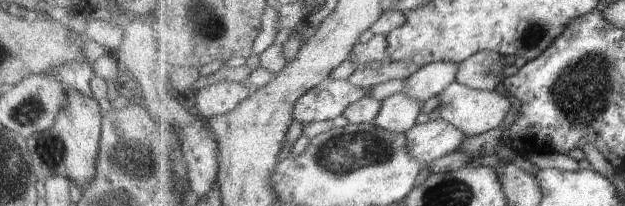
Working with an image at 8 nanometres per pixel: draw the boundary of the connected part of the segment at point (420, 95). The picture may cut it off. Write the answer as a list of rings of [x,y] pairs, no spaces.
[[[435,61],[421,67],[405,82],[401,92],[414,99],[425,102],[438,94],[456,80],[457,63]]]

